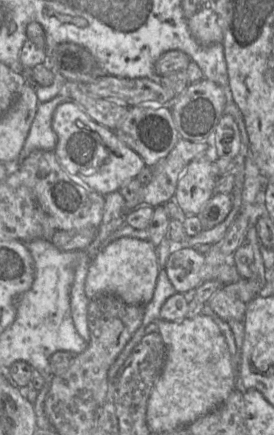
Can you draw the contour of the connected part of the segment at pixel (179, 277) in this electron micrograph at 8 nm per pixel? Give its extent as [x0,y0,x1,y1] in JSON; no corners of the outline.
[165,247,240,293]

